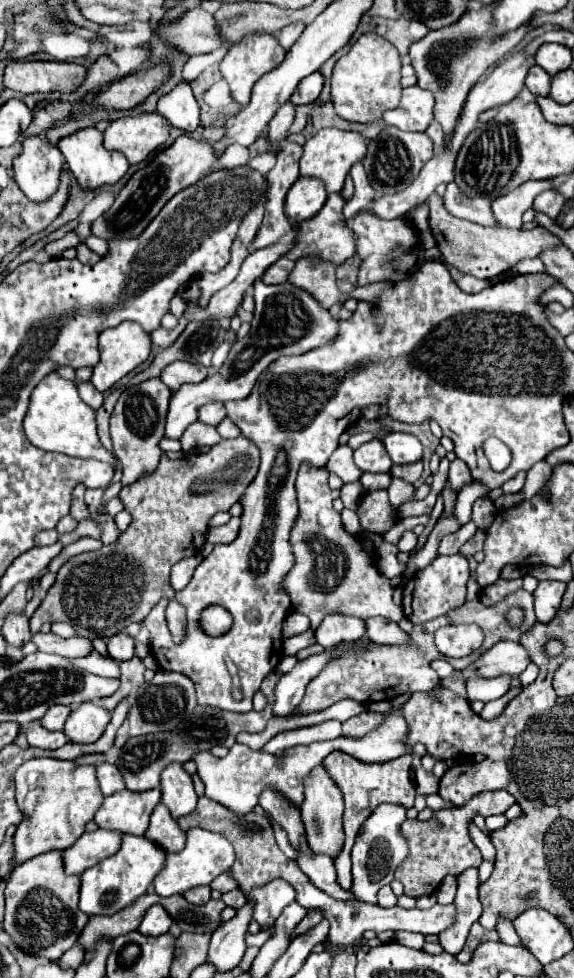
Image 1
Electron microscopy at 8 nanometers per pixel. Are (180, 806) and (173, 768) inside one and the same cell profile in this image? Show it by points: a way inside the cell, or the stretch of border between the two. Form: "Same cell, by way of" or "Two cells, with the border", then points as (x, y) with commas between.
Same cell, by way of (173, 787)

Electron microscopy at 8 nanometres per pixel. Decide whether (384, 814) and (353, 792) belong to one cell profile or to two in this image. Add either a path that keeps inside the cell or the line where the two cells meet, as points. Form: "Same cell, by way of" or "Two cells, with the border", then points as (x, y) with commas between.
Two cells, with the border (351, 887), (351, 850), (366, 819), (370, 817), (378, 805), (384, 803), (403, 805), (403, 808), (407, 809)

